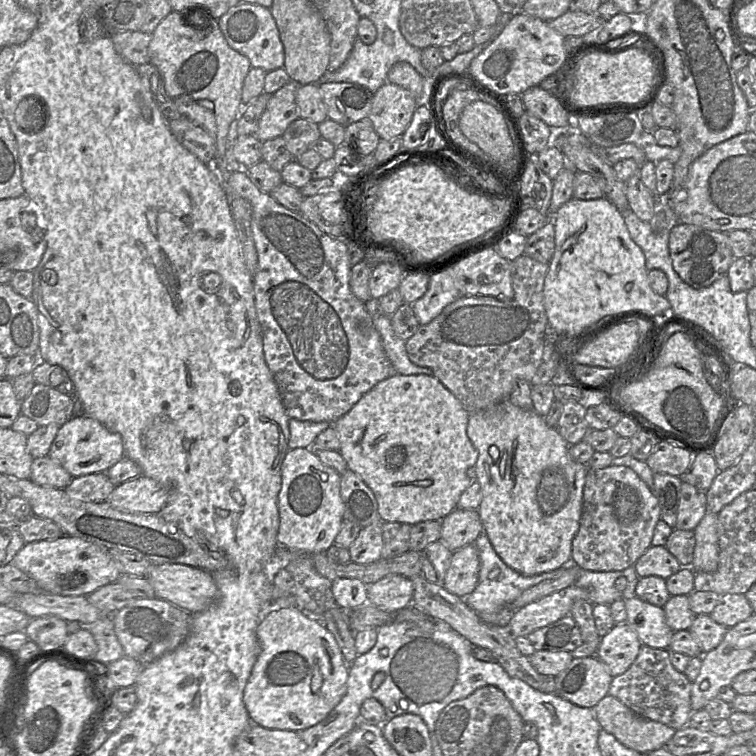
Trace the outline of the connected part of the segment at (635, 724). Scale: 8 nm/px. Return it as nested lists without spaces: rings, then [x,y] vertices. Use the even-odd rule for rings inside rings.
[[[611,695],[601,699],[593,710],[601,729],[642,755],[662,748],[676,731],[638,716]]]

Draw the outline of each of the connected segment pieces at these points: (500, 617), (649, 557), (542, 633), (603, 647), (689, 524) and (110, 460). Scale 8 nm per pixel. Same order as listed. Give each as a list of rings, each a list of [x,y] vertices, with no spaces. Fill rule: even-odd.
[[[481,533],[474,542],[480,560],[479,578],[476,588],[464,601],[486,623],[508,626],[515,613],[513,602],[528,588],[550,578],[561,575],[564,567],[534,576],[524,576],[506,565],[493,549],[485,533]]]
[[[650,546],[635,562],[634,567],[639,578],[657,576],[667,579],[682,566],[665,546]]]
[[[570,614],[526,637],[536,651],[572,652],[584,643],[580,629]]]
[[[617,624],[608,634],[601,637],[596,656],[614,678],[631,666],[642,646],[630,624]]]
[[[682,482],[677,508],[676,529],[694,531],[706,512],[706,493],[689,483]]]
[[[85,415],[73,417],[60,426],[49,456],[73,477],[79,477],[106,472],[125,456],[125,451],[122,438],[118,433],[110,431],[97,419]]]

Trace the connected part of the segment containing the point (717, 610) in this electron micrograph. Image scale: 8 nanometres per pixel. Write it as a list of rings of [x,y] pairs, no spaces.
[[[725,594],[721,596],[713,611],[706,615],[710,615],[710,617],[718,624],[731,628],[739,622],[746,620],[753,614],[753,609],[744,594]]]

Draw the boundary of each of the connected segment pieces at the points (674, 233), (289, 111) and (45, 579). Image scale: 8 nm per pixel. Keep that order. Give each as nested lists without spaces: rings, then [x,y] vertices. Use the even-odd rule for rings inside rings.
[[[676,224],[670,231],[668,245],[674,270],[685,283],[696,289],[710,286],[726,274],[735,259],[725,232],[707,230],[696,225]]]
[[[290,80],[271,95],[253,134],[255,137],[264,142],[282,136],[289,124],[299,118],[295,101],[298,86],[301,85]]]
[[[63,535],[56,540],[25,543],[10,564],[32,578],[36,582],[39,592],[63,596],[88,596],[100,587],[116,582],[121,576],[120,571],[110,557],[108,548],[69,535]]]

